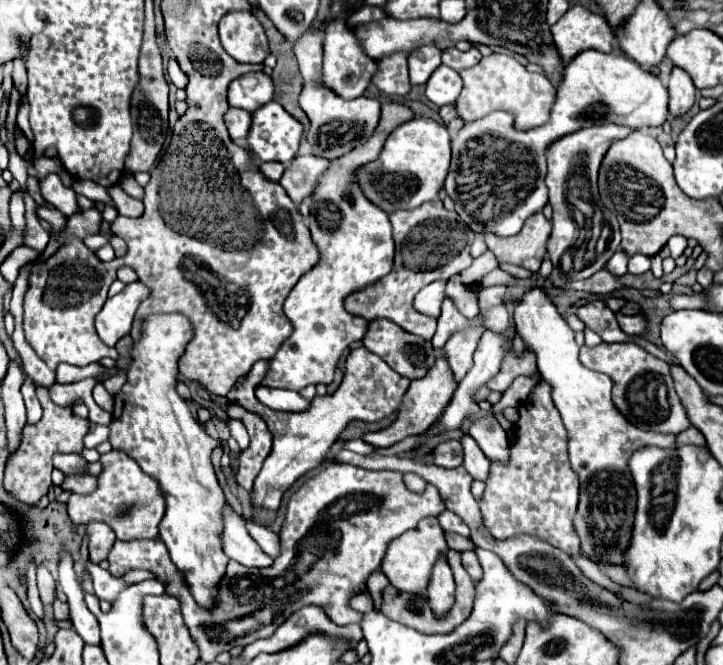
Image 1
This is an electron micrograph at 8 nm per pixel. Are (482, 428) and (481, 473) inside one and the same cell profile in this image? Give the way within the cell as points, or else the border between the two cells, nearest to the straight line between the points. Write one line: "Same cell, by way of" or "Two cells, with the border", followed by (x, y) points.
Two cells, with the border (466, 432), (473, 437), (481, 451), (487, 456), (487, 459), (492, 462)

